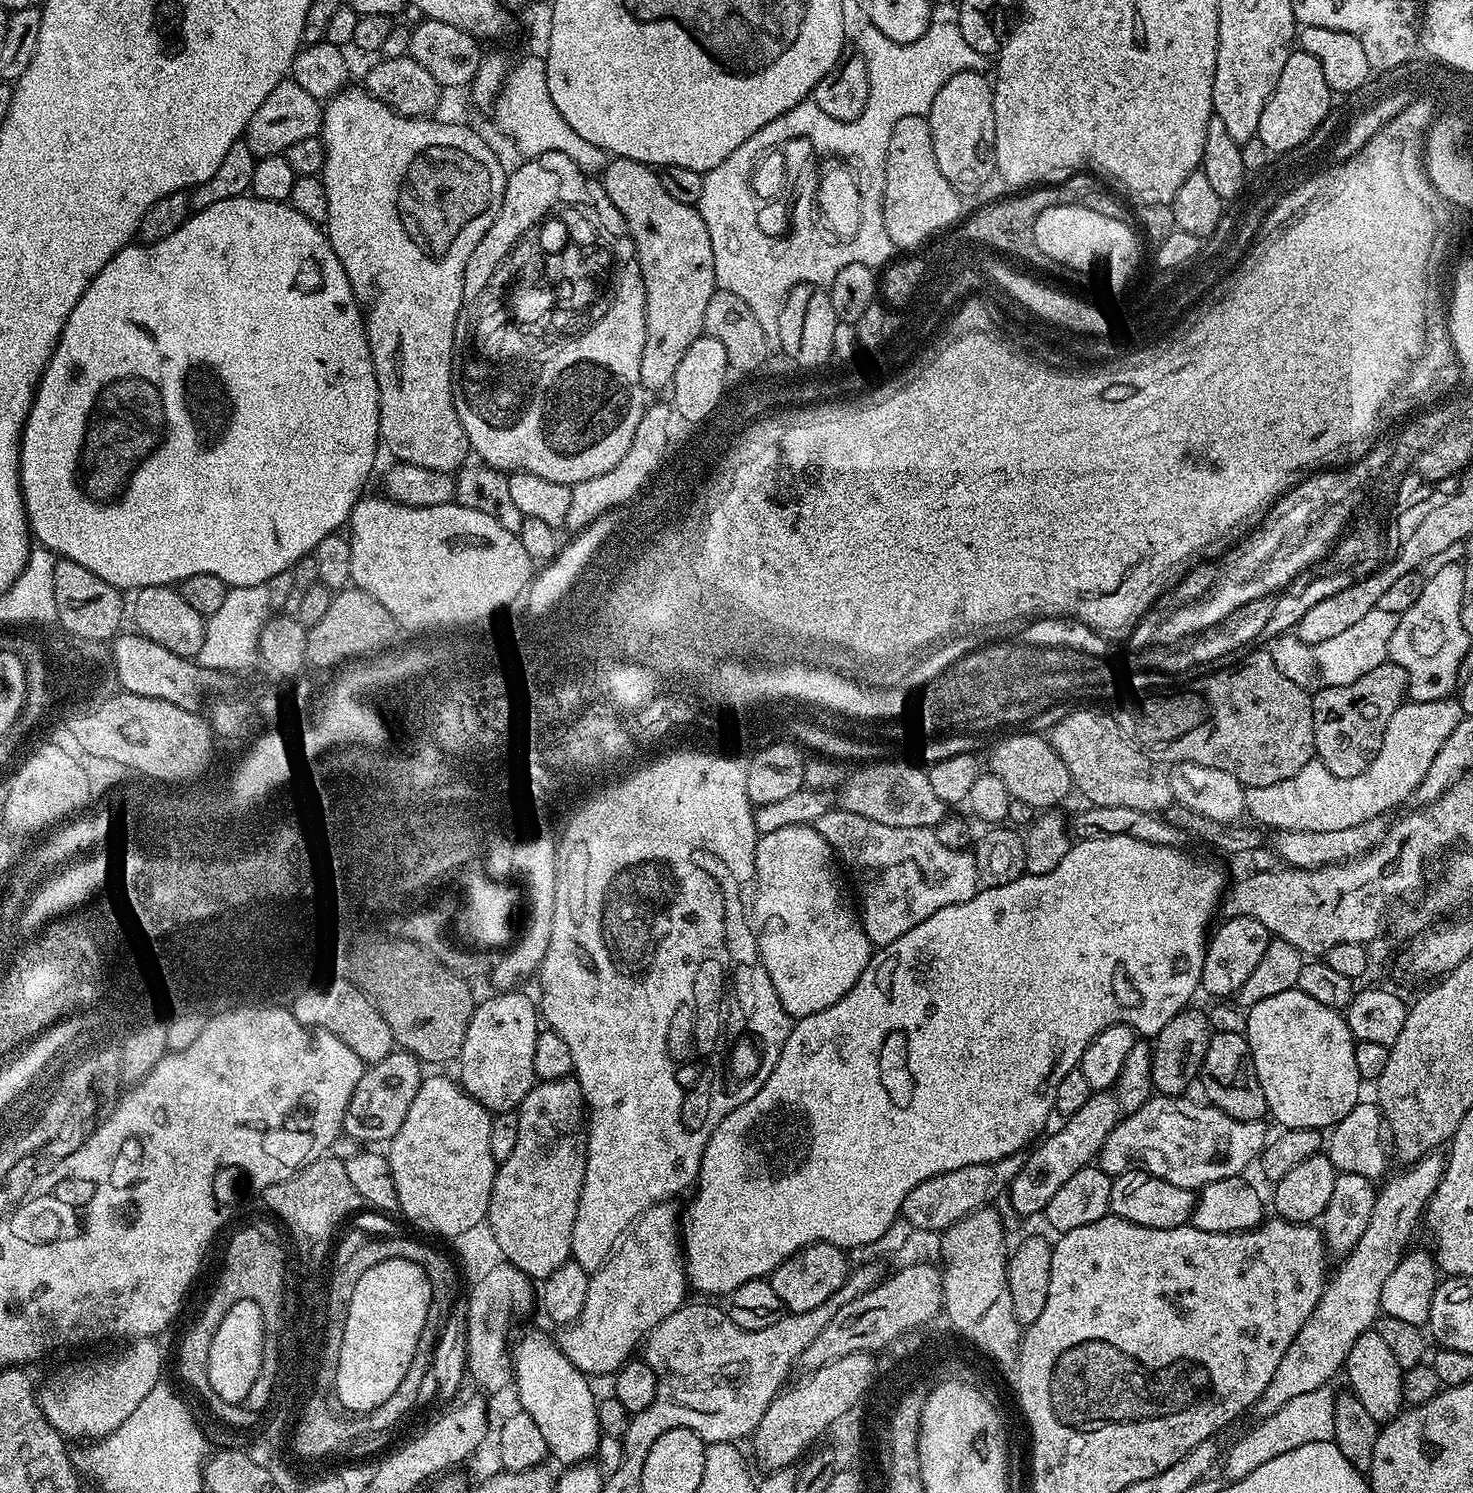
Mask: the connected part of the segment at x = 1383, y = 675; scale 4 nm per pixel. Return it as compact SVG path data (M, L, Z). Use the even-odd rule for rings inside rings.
M1381 662L1370 674L1362 674L1346 686L1319 689L1312 696L1316 756L1340 780L1353 780L1374 762L1384 741L1386 726L1405 703L1408 679L1397 664Z

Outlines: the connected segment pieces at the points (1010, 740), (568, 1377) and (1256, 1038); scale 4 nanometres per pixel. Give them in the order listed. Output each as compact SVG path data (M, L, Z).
M1008 736L992 752L990 771L998 774L1010 790L1013 800L1026 802L1037 810L1052 810L1073 791L1070 770L1066 770L1066 762L1058 758L1047 739L1040 736Z
M528 1332L511 1349L514 1389L520 1399L519 1407L542 1429L549 1457L569 1466L587 1461L602 1443L598 1414L597 1393L592 1393L589 1377L578 1371L562 1354L556 1343L544 1332Z
M1295 987L1286 990L1285 993L1276 994L1272 998L1265 998L1262 1002L1247 1009L1248 1014L1248 1045L1252 1051L1254 1058L1254 1070L1258 1074L1258 1082L1262 1082L1262 1094L1268 1103L1268 1112L1270 1116L1280 1123L1284 1128L1319 1128L1328 1130L1335 1126L1342 1118L1346 1118L1346 1114L1350 1114L1350 1110L1354 1110L1354 1106L1361 1103L1360 1087L1362 1081L1358 1074L1358 1066L1354 1066L1354 1050L1355 1043L1352 1038L1352 1032L1348 1028L1347 1019L1337 1009L1330 1006L1322 1006L1322 1002L1314 1002L1314 998L1310 998L1310 994L1302 994L1299 988Z

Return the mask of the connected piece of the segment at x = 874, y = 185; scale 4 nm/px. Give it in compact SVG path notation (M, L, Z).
M937 19L928 25L926 34L922 34L922 38L909 44L899 44L886 38L886 34L882 34L882 30L871 26L865 27L865 32L860 36L858 51L866 62L866 70L870 78L870 94L866 98L866 106L862 110L862 114L858 114L858 118L835 120L830 118L830 114L818 110L818 106L811 98L806 99L798 106L791 108L785 116L774 118L774 122L762 126L762 130L758 130L750 138L746 138L746 142L742 142L742 146L738 146L738 150L734 150L734 154L730 154L730 158L726 158L726 162L718 162L718 166L714 166L714 170L703 173L702 198L698 205L698 211L702 222L706 222L706 230L710 234L710 246L714 246L716 286L722 290L730 290L730 294L738 294L738 298L742 298L742 302L746 302L746 306L750 306L754 318L758 318L758 326L762 326L762 334L766 336L766 341L771 341L775 346L780 343L778 338L780 307L784 305L788 291L794 286L799 284L831 286L834 278L838 278L838 270L842 270L842 266L861 264L873 270L880 270L893 259L894 245L890 234L886 234L886 222L884 221L884 171L886 170L886 154L890 150L890 134L894 130L894 122L911 116L927 117L930 106L934 102L934 94L938 94L938 90L942 90L942 86L946 86L946 82L950 82L950 78L954 78L954 74L984 72L987 69L987 64L988 67L990 64L989 57L978 54L978 50L974 50L966 43L966 38L962 38L962 30L958 30L956 23L951 19L939 20Z

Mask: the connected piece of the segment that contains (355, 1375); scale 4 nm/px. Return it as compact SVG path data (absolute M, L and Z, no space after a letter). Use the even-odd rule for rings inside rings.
M383 1259L360 1272L353 1297L350 1298L348 1313L345 1314L341 1354L335 1376L335 1399L339 1407L344 1407L343 1411L348 1414L373 1411L398 1390L411 1359L414 1358L418 1338L424 1335L422 1326L430 1324L427 1308L432 1300L432 1290L423 1266L415 1259Z

